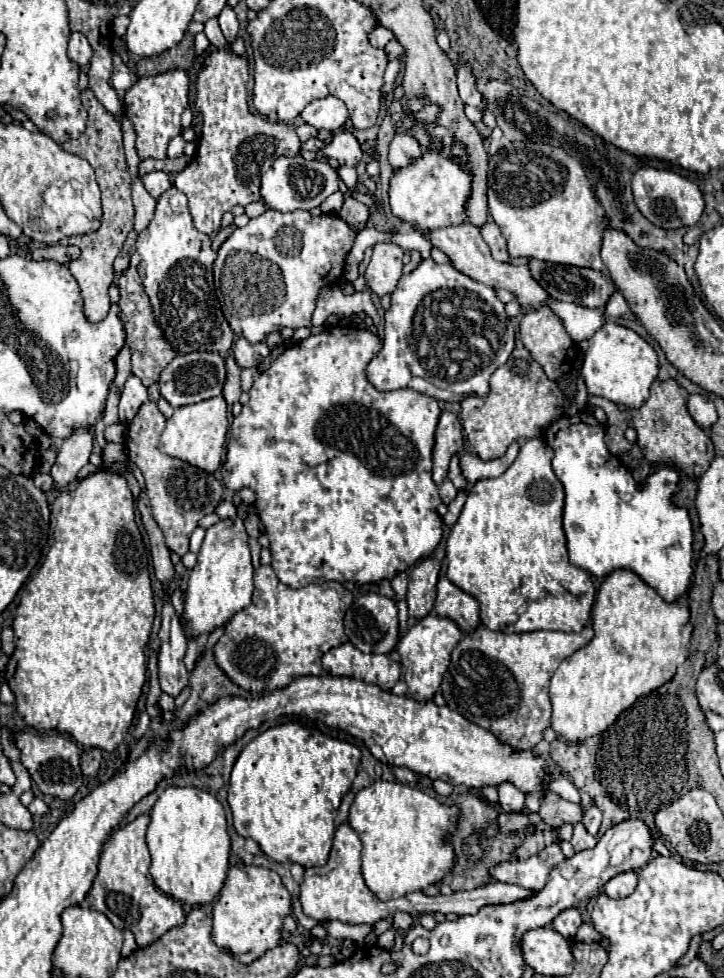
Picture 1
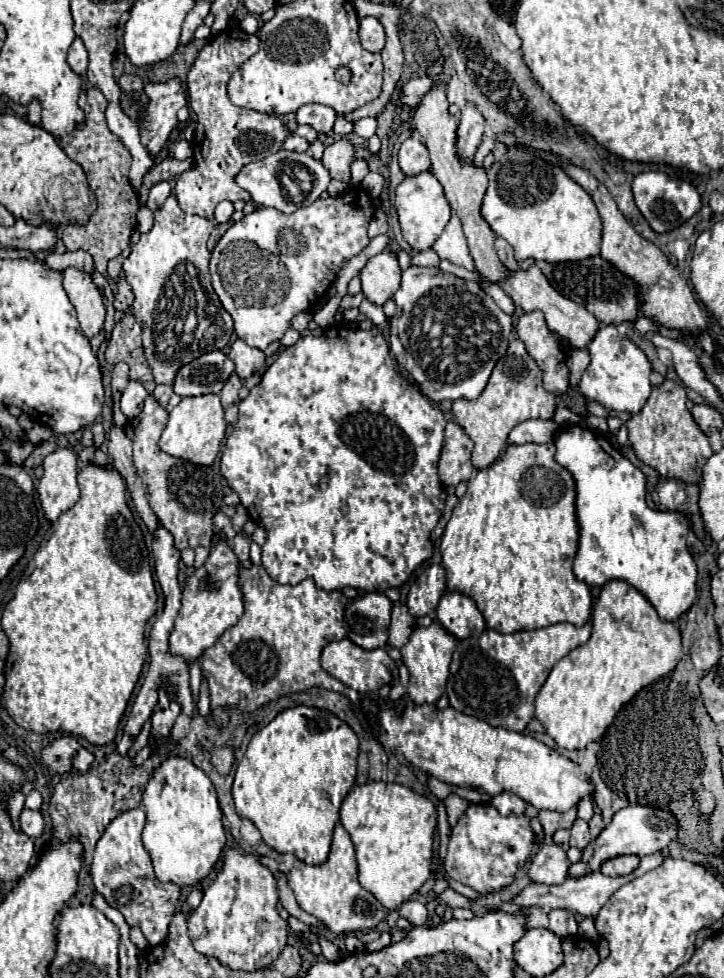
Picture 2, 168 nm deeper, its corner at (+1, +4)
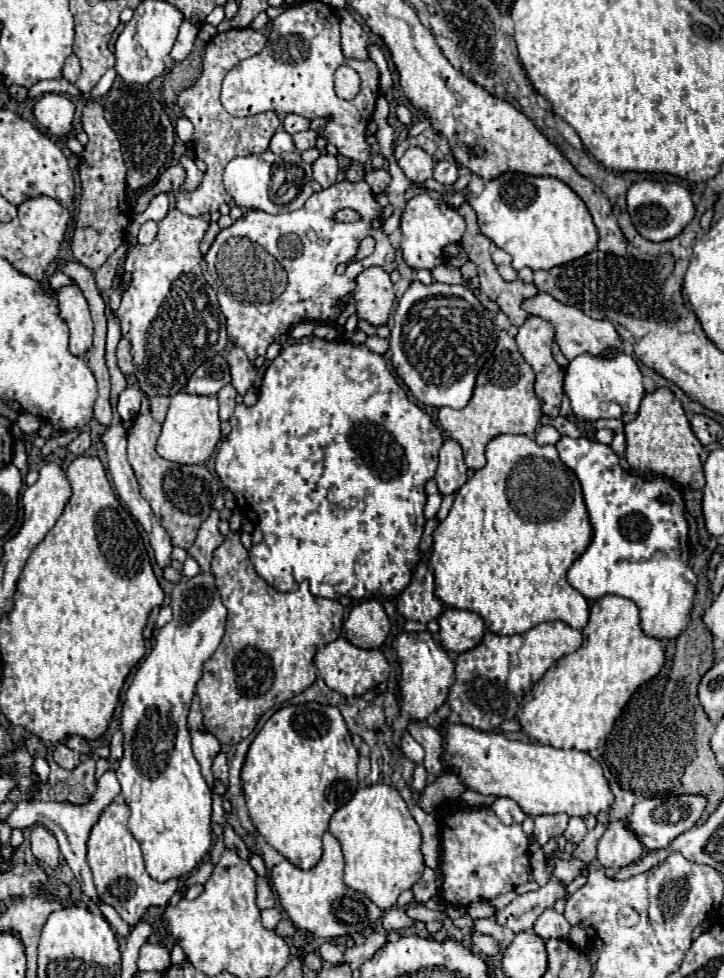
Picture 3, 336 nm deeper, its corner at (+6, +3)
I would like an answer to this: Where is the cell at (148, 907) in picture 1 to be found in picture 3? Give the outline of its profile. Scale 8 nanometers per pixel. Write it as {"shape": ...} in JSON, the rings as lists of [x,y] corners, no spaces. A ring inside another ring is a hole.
{"shape":[[[112,802],[92,826],[88,840],[88,864],[92,868],[94,884],[102,902],[110,904],[124,922],[136,926],[140,918],[152,906],[166,906],[168,900],[178,890],[178,880],[160,883],[152,880],[144,870],[144,860],[140,852],[140,844],[128,830],[128,806]],[[124,880],[124,882],[118,882]]]}

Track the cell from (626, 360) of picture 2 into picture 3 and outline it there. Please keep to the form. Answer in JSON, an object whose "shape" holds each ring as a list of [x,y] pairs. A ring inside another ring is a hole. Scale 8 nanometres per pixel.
{"shape":[[[618,352],[616,356],[606,354],[576,356],[566,368],[564,390],[572,402],[572,412],[582,420],[592,422],[598,418],[620,418],[626,412],[636,414],[644,398],[642,372],[636,360],[624,352]]]}

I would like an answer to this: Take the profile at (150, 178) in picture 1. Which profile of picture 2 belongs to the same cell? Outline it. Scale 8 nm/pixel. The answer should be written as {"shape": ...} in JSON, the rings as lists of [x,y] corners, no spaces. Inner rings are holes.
{"shape":[[[161,181],[161,183],[153,185],[153,189],[149,191],[147,207],[149,207],[151,211],[157,211],[157,209],[165,203],[165,199],[167,199],[169,195],[171,195],[171,185],[169,185],[167,181]]]}

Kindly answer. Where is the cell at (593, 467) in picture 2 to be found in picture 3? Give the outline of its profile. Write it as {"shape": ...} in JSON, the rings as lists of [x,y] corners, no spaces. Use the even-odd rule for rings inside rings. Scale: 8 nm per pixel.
{"shape":[[[562,436],[556,442],[560,460],[578,476],[584,504],[592,524],[592,540],[584,554],[570,566],[568,582],[588,600],[598,600],[606,594],[616,594],[630,598],[640,608],[642,630],[648,636],[670,640],[676,638],[688,622],[696,592],[696,574],[688,566],[688,522],[684,518],[684,502],[678,492],[670,494],[670,484],[662,478],[644,478],[632,470],[620,466],[622,456],[618,456],[610,446],[588,440],[588,438],[568,438]],[[660,494],[670,494],[672,502],[658,502]]]}

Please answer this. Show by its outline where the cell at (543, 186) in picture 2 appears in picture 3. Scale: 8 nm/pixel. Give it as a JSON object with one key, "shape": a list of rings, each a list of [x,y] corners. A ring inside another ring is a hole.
{"shape":[[[504,172],[486,182],[480,194],[474,196],[466,188],[464,196],[478,216],[480,232],[512,256],[512,266],[516,270],[524,266],[548,270],[596,250],[598,230],[586,204],[558,178]]]}

